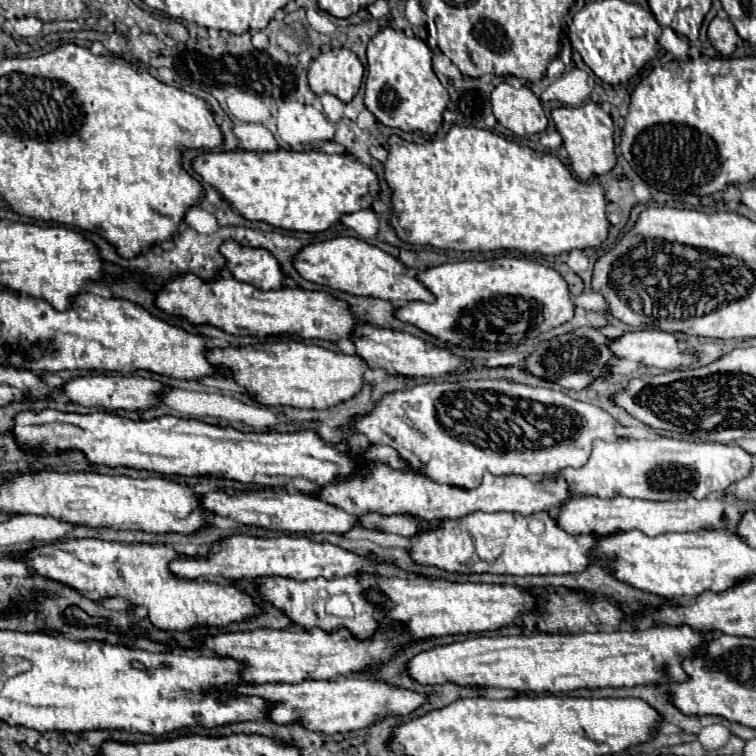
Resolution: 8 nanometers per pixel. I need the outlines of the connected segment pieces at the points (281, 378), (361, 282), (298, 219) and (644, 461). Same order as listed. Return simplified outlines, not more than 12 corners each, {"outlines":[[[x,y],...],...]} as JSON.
{"outlines":[[[300,341],[214,347],[264,405],[328,409],[368,365]],[[356,237],[308,245],[294,267],[350,295],[434,301],[400,259]],[[322,151],[200,153],[246,219],[320,233],[372,209],[378,175]],[[596,441],[574,495],[704,499],[752,471],[740,445]]]}

